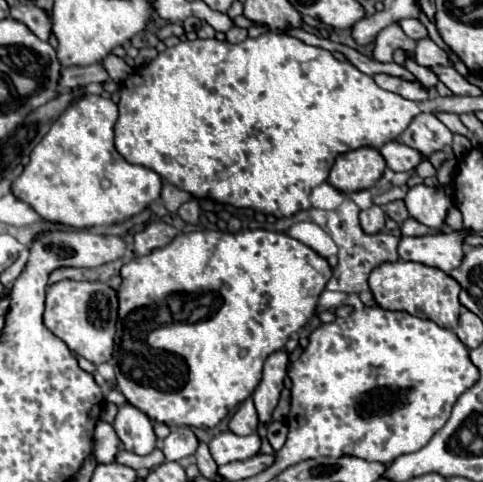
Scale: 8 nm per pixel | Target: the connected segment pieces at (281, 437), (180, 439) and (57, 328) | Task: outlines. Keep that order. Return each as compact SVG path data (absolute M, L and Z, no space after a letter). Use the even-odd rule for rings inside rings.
M273 421L270 426L268 426L268 442L270 442L270 446L274 448L274 452L278 452L282 446L284 446L284 442L286 442L286 438L288 438L288 426L284 421Z
M180 426L178 430L172 430L170 436L162 442L162 452L166 460L182 460L186 456L192 456L198 448L198 438L188 426Z
M60 280L48 286L46 312L44 312L46 328L60 340L64 340L74 354L84 356L96 366L112 358L116 318L118 318L118 294L112 286L104 282Z

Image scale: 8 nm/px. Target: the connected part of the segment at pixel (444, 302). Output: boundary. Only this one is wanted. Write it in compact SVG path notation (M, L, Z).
M398 260L398 262L384 262L376 266L376 270L372 270L368 278L368 284L374 294L374 300L384 310L402 310L418 318L428 318L442 328L448 328L448 330L456 328L458 314L462 308L458 300L460 284L450 274L432 266L424 266L420 262Z

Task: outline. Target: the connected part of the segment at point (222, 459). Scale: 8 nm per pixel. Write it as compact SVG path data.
M222 432L208 446L210 446L212 458L222 466L222 464L228 464L228 462L246 460L246 458L256 456L260 452L262 440L260 440L258 434L238 436L234 432Z

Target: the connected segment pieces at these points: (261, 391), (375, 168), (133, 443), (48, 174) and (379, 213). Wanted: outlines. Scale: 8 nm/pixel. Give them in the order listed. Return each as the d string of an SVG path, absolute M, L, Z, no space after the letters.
M278 350L270 354L264 362L264 372L262 372L262 382L254 390L254 406L260 414L260 422L268 424L270 416L280 400L280 392L284 388L284 378L288 370L288 358L290 354L286 350Z
M356 148L348 154L340 154L330 170L328 182L342 192L356 192L372 188L384 174L386 162L382 154L372 148Z
M122 404L118 408L114 430L128 452L150 454L156 448L156 434L150 418L132 404Z
M86 94L52 124L50 132L32 150L24 172L14 180L12 192L28 202L44 220L60 222L74 228L90 228L100 224L116 224L136 216L150 206L162 190L162 178L144 166L128 164L114 148L114 124L118 120L118 106L110 98Z
M370 206L366 210L360 212L360 224L362 230L368 234L376 234L384 230L384 222L386 222L386 214L380 206Z

